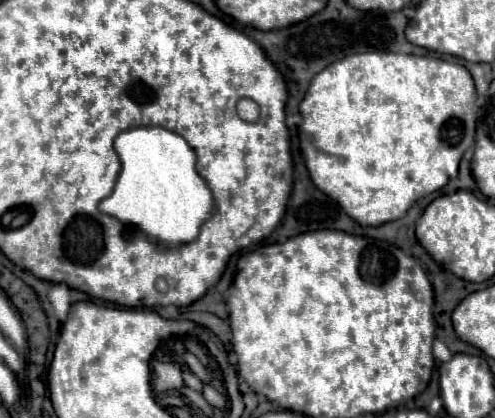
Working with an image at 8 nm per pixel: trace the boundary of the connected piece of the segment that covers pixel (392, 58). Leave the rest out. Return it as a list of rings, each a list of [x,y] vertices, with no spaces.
[[[369,51],[369,53],[347,55],[347,57],[331,63],[329,67],[319,71],[311,79],[309,89],[307,89],[307,93],[305,93],[305,97],[303,97],[301,105],[299,105],[299,111],[303,115],[299,143],[301,143],[301,153],[305,157],[309,177],[325,195],[329,195],[335,203],[339,203],[343,207],[343,211],[353,221],[357,221],[359,225],[367,227],[367,225],[383,225],[383,223],[395,221],[395,219],[403,217],[407,213],[407,209],[417,199],[441,189],[443,185],[447,185],[449,179],[457,177],[459,161],[461,161],[463,153],[475,141],[475,121],[477,121],[477,105],[475,105],[475,101],[477,101],[477,93],[475,93],[471,73],[463,65],[449,63],[449,61],[445,61],[445,59],[434,54],[419,56],[407,55],[407,53],[375,53],[375,51]]]

